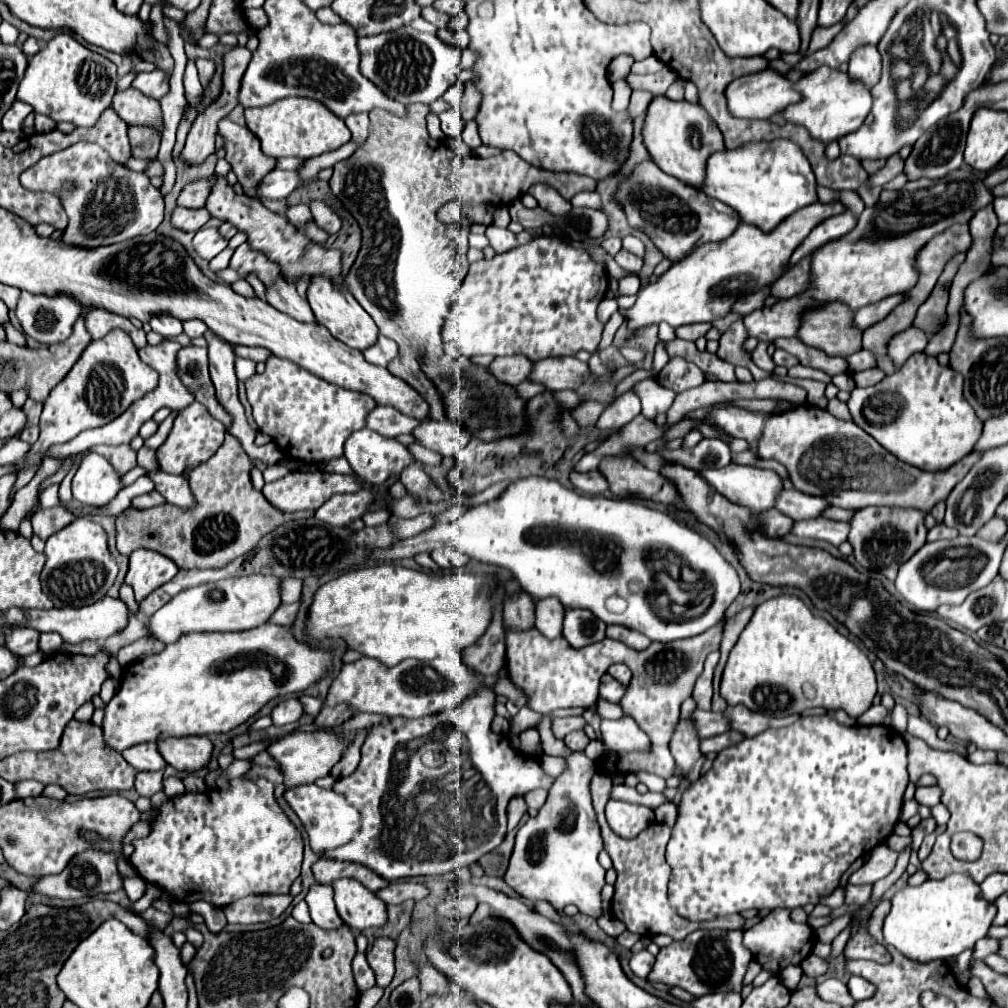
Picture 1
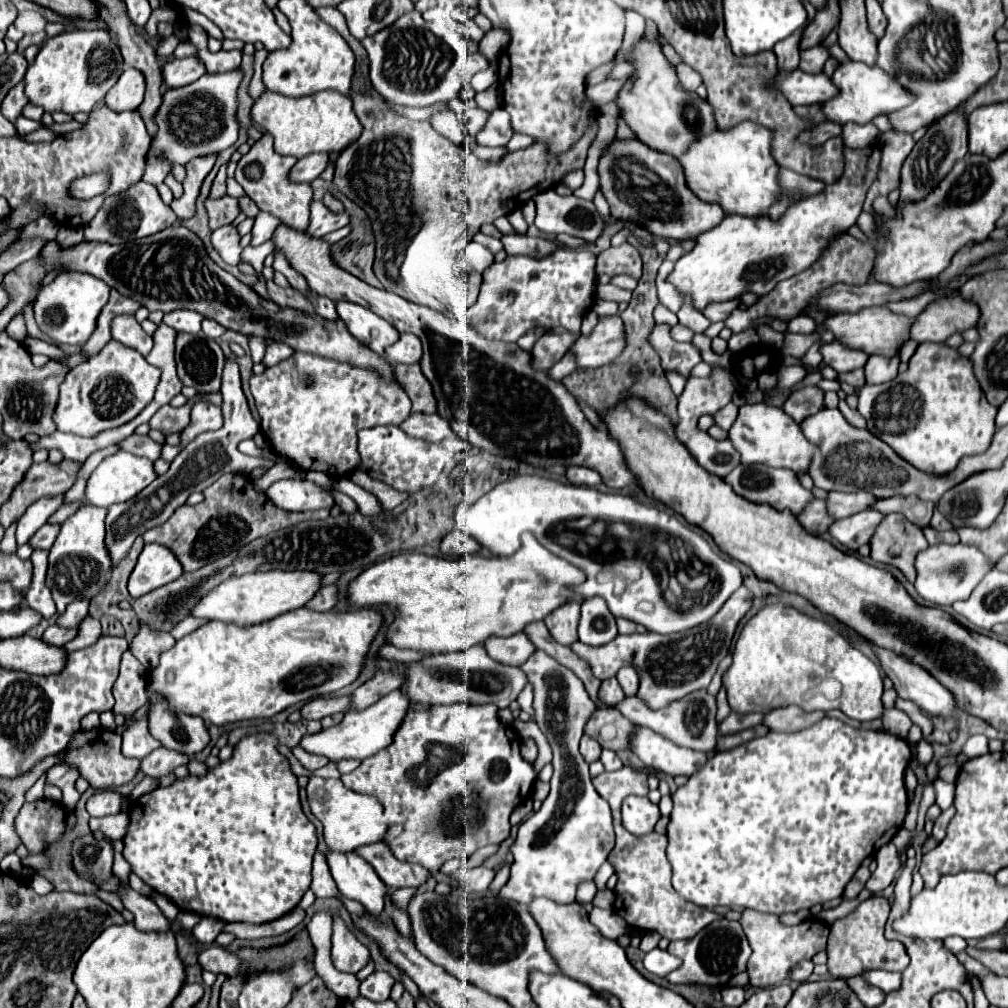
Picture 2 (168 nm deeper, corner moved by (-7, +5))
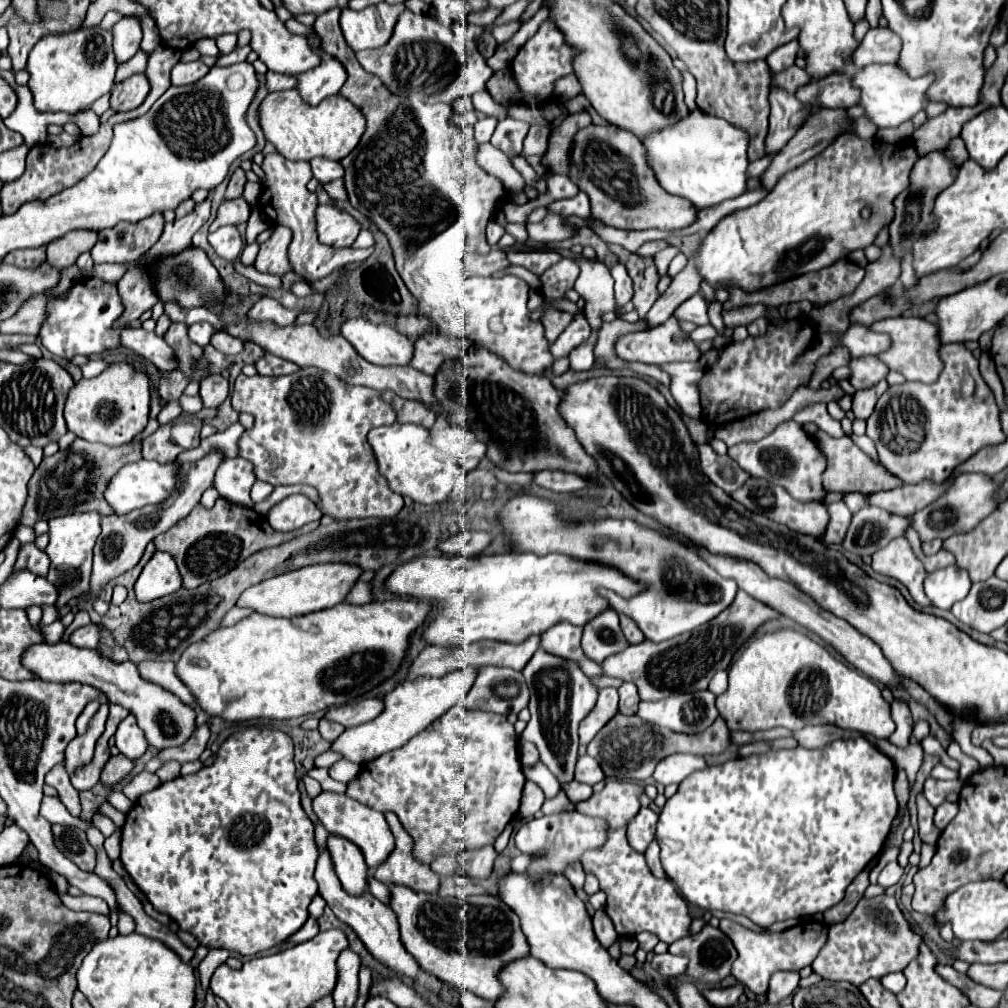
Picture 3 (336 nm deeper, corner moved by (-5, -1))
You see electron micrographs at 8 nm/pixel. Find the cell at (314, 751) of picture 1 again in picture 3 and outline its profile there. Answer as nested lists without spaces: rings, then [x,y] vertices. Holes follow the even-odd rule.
[[[469,666],[465,670],[453,670],[441,678],[421,678],[417,682],[399,684],[393,692],[383,698],[383,712],[365,724],[345,728],[345,732],[331,744],[331,750],[341,754],[345,760],[355,762],[359,766],[379,758],[385,752],[391,752],[403,744],[407,744],[415,734],[419,734],[431,720],[437,720],[443,712],[455,706],[463,696],[467,696],[475,678],[475,668]]]

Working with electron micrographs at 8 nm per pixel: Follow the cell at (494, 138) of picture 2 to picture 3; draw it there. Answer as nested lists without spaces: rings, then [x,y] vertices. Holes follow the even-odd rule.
[[[513,118],[499,120],[499,124],[495,128],[495,134],[491,138],[491,144],[495,148],[503,150],[509,158],[513,158],[513,156],[521,154],[527,130],[529,130],[527,122],[519,122],[519,120],[513,120]]]

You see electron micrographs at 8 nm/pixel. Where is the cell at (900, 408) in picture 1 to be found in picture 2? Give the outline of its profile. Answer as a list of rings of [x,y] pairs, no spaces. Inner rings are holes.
[[[945,342],[919,344],[909,360],[907,372],[897,374],[897,378],[885,384],[863,386],[859,390],[859,412],[867,420],[867,430],[873,432],[873,436],[889,444],[911,466],[929,474],[951,472],[963,456],[983,454],[991,446],[993,434],[997,430],[997,408],[987,402],[981,386],[977,386],[971,358],[961,356],[955,348],[947,346]]]

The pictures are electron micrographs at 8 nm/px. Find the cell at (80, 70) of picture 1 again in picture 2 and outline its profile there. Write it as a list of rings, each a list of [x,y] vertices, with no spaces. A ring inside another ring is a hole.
[[[69,30],[47,38],[39,48],[35,62],[25,74],[25,94],[31,104],[41,106],[47,112],[91,112],[91,108],[103,100],[109,88],[119,80],[121,72],[123,58],[107,30]]]

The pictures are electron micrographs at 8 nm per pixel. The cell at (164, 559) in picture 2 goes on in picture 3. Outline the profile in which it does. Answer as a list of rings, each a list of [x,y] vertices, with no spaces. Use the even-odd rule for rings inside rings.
[[[155,552],[135,582],[135,598],[149,602],[181,588],[181,576],[175,560],[167,552]]]

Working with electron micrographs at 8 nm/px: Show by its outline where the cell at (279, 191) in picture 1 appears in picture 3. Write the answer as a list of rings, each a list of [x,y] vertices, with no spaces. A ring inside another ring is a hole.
[[[317,156],[317,158],[313,158],[309,164],[311,164],[313,176],[315,176],[321,184],[327,184],[327,182],[337,180],[337,178],[343,176],[343,168],[341,168],[341,164],[335,162],[335,160],[327,160],[327,158],[319,158],[319,156]]]

